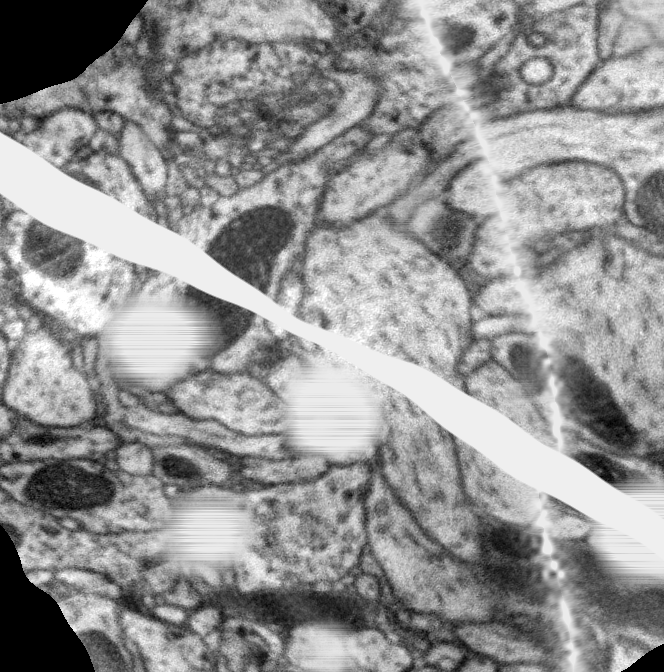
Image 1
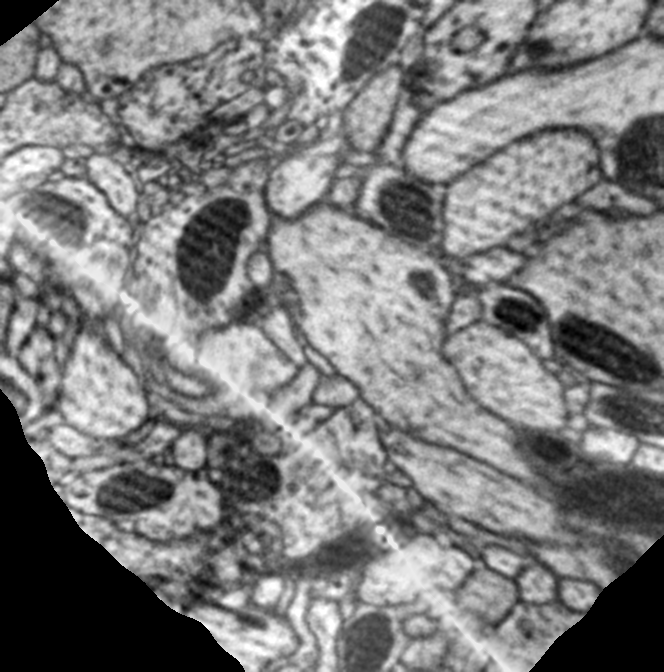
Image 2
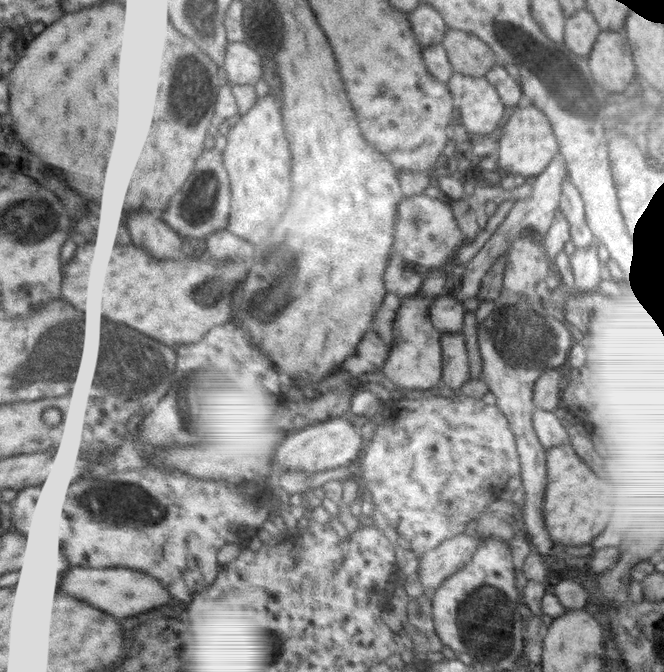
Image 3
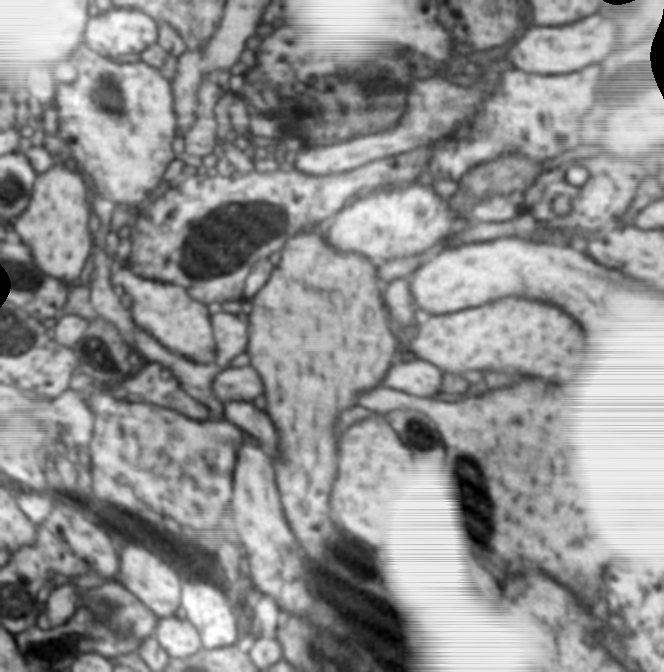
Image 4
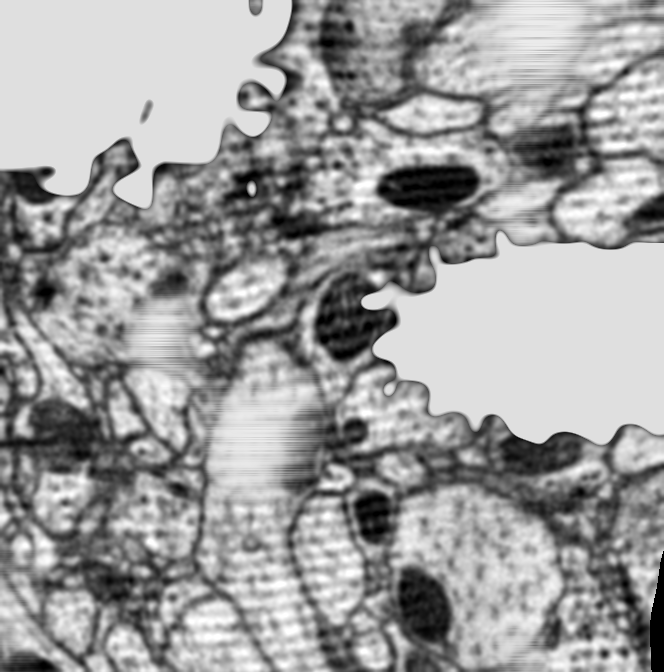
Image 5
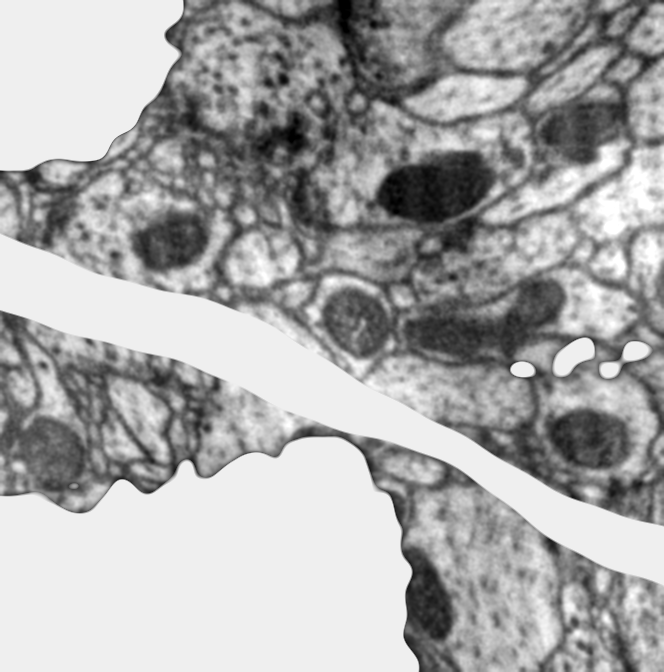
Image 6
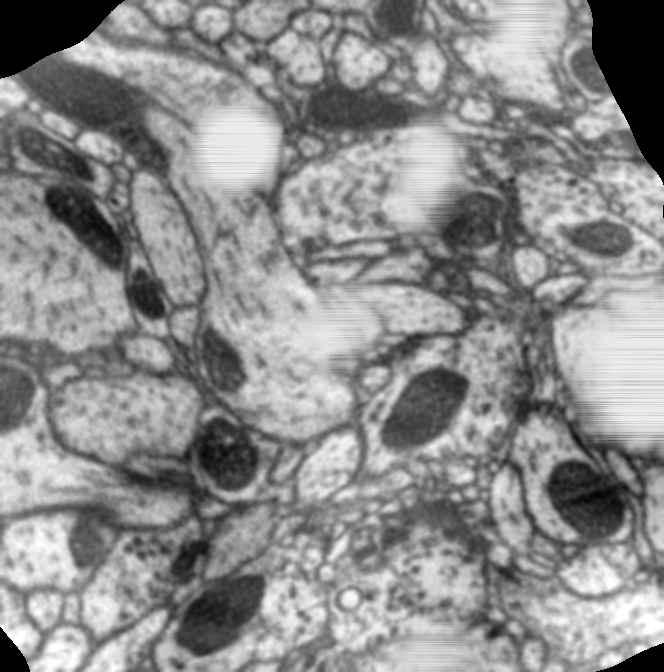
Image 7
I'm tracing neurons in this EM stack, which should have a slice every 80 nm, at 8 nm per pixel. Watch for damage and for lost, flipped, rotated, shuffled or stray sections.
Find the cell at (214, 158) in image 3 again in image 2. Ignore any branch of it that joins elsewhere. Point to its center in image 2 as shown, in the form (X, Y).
(512, 309)

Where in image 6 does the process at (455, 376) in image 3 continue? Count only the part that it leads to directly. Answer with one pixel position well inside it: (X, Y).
(119, 446)

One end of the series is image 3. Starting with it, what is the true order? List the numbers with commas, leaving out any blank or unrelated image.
3, 5, 6, 7, 2, 1, 4

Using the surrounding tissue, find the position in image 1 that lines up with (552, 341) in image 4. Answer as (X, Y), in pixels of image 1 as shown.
(591, 183)

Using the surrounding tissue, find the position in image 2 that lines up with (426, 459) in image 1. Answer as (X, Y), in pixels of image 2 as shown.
(419, 387)

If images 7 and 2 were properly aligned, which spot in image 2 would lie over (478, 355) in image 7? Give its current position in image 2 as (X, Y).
(184, 324)

